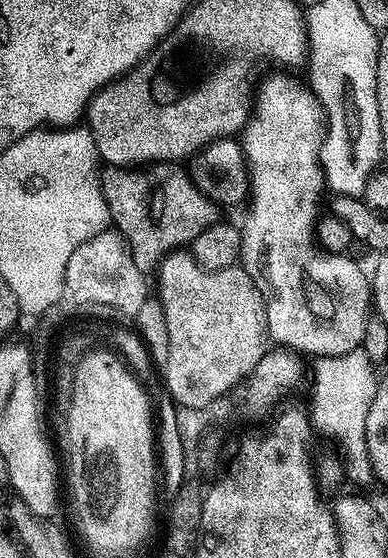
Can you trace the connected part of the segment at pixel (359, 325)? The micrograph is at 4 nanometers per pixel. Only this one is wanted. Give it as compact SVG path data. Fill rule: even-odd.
M271 74L256 94L254 91L253 116L248 117L241 131L242 156L249 175L249 202L251 198L251 215L241 222L241 268L267 300L267 332L272 343L303 356L340 358L363 345L365 324L372 313L371 284L368 271L347 258L351 256L346 253L320 252L310 258L317 249L319 197L325 194L319 153L326 134L327 115L306 81L298 82L287 74Z

